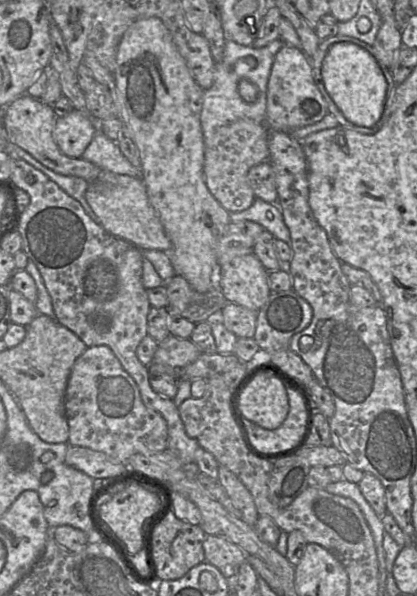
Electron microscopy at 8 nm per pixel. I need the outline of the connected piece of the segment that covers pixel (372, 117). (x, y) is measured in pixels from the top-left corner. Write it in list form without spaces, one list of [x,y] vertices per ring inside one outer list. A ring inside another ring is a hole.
[[[350,42],[333,44],[322,62],[321,77],[330,98],[349,122],[364,128],[377,126],[383,115],[390,87],[372,54]]]

